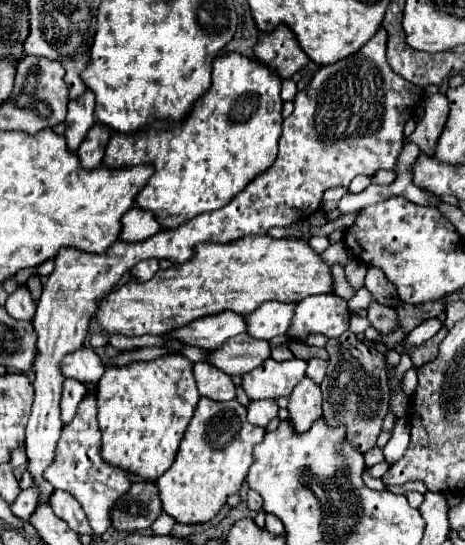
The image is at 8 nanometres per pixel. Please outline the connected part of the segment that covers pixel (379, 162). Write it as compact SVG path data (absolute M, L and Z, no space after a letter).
M381 26L355 54L319 68L307 88L297 94L293 114L283 120L275 164L265 174L251 180L251 184L221 210L199 214L175 230L161 230L137 244L117 240L101 256L91 256L77 248L63 248L63 252L57 254L55 270L43 284L43 294L33 318L39 340L33 382L35 402L27 424L25 448L29 460L27 472L39 488L39 504L49 504L55 490L45 480L43 472L55 460L55 448L63 428L59 424L59 392L65 378L59 372L59 364L65 354L83 346L99 300L113 290L127 270L145 258L165 258L173 264L183 264L191 260L193 248L199 242L235 242L247 234L267 234L273 226L291 226L321 208L325 190L349 186L359 174L373 176L381 168L395 170L403 150L403 126L423 98L423 88L403 80L391 70L385 58L385 44L387 32Z

